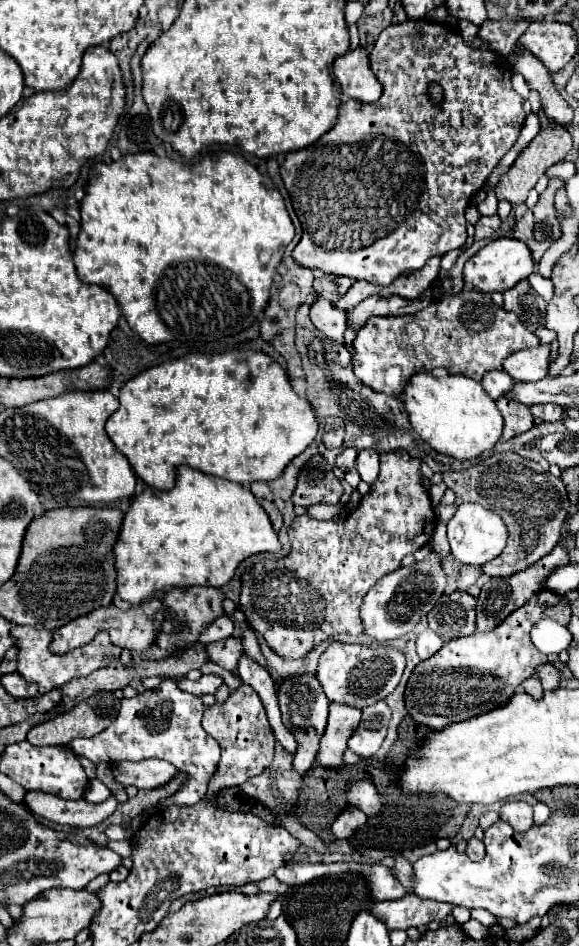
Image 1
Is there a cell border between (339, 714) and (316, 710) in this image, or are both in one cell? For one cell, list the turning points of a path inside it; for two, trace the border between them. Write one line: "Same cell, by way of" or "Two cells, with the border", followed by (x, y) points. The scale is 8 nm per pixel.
Two cells, with the border (316, 765), (315, 758), (317, 757), (317, 752), (319, 749), (319, 744), (322, 735), (326, 730), (327, 718), (329, 715), (329, 702)

